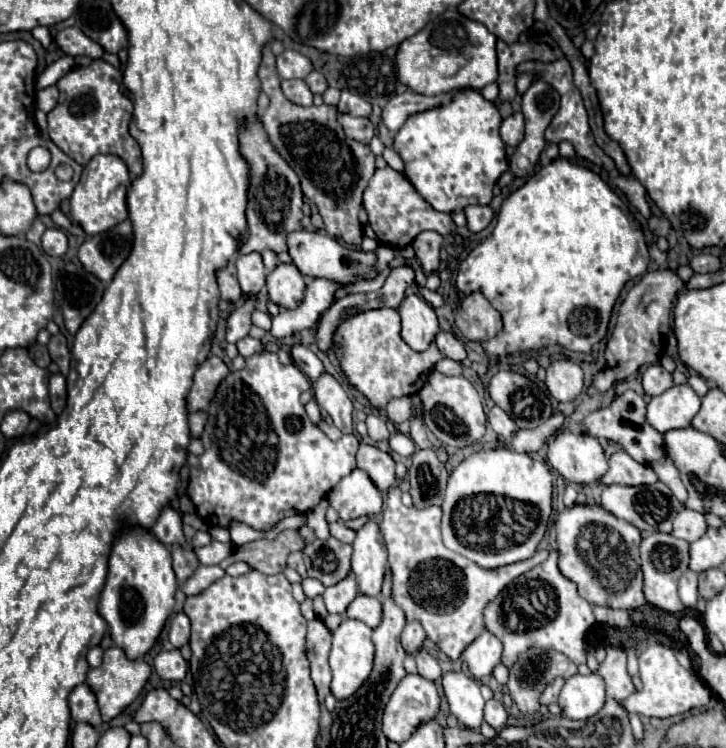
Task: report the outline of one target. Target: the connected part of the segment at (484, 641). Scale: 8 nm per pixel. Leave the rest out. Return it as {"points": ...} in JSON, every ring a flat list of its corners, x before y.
{"points":[[485,630,481,636,475,638,473,644,469,644,469,648,463,652,461,658,467,662,469,672,475,678,489,676,501,660,501,640,493,638,493,634]]}

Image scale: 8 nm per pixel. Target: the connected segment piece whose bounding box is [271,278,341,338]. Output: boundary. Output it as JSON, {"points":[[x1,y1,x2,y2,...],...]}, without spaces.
{"points":[[327,278,307,280,307,290,305,290,303,302,293,310,281,308,279,316,273,318,271,336,285,338,297,330,301,332,301,330,313,328,317,324,317,320,321,318,321,314,325,310,329,310,329,306,333,304,335,292,339,288,341,286,333,286,333,282,329,282]]}

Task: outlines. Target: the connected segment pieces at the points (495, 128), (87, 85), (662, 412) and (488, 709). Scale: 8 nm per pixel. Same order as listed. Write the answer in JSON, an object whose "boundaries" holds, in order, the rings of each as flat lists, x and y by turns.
{"boundaries":[[[453,90,449,104,417,112,395,134,395,150,405,162,405,174,415,190,439,212,461,212,469,204,487,206,493,186,509,170,505,144,499,136,501,114,479,90]],[[93,60,89,66,77,66,69,70,59,82,59,104,47,114,49,138,81,166,97,154,119,156,131,176,141,174,141,148,129,134,129,122,133,114,133,102,121,90,121,72,105,60]],[[687,382,679,386,675,384,663,394,651,398,647,404,647,422,661,434,673,428,685,428,699,412,699,406,701,398]],[[493,698,485,704,485,722,491,724,497,732,501,732,507,726,507,718,509,718,509,714,499,700]]]}

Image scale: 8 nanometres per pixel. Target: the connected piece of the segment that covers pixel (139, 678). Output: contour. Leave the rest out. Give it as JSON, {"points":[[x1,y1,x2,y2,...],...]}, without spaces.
{"points":[[119,646,107,648,103,654,103,664,99,668,91,668,87,674,87,684,91,686,91,690,97,696,97,704,99,704,103,722,113,720,125,706,129,706,141,694,149,676,151,676,151,666,145,660,139,660,139,658,129,660,125,650,121,650]]}

